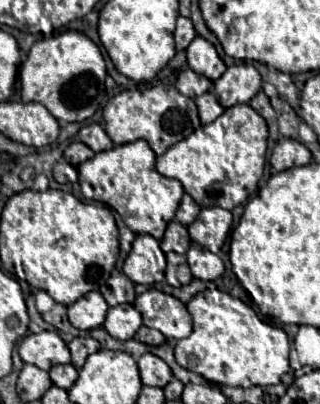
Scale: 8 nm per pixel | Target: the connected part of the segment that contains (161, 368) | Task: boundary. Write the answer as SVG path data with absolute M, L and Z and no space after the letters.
M145 353L137 363L139 363L139 371L141 371L143 385L165 387L173 379L173 373L167 367L167 363L163 359L151 355L151 353Z

